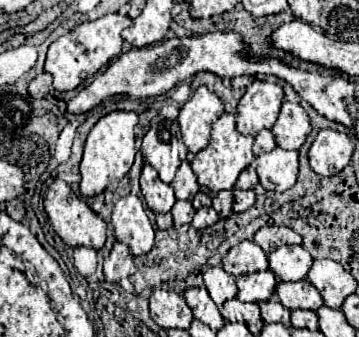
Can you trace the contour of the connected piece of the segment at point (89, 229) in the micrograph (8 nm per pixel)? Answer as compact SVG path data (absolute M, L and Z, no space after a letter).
M55 178L53 184L49 186L47 194L45 194L45 212L49 216L49 222L55 230L55 234L71 248L77 246L87 246L93 250L101 250L105 246L105 232L107 232L107 224L103 222L101 216L97 216L81 196L73 194L73 190L69 188L67 182L63 182L61 178Z

